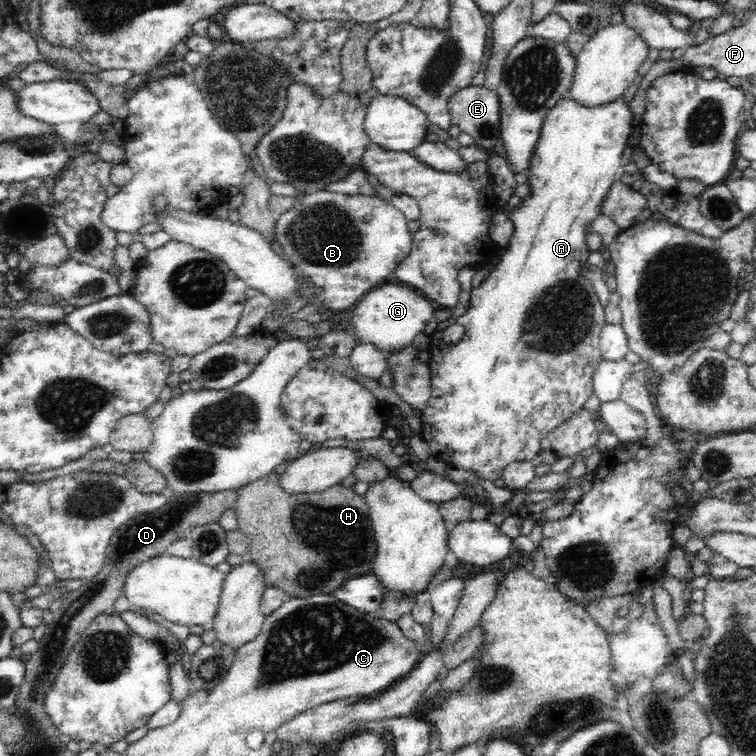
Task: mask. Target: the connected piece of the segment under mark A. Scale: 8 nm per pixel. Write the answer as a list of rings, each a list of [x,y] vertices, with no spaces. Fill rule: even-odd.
[[[566,96],[566,98],[558,100],[548,111],[541,128],[540,138],[536,148],[534,148],[534,154],[530,158],[530,166],[527,169],[529,176],[526,185],[530,187],[530,192],[528,192],[528,196],[524,196],[524,199],[516,208],[505,207],[506,213],[514,221],[514,234],[505,246],[505,253],[501,256],[500,262],[491,268],[489,275],[481,285],[473,288],[468,294],[470,308],[468,308],[466,314],[444,320],[430,336],[430,339],[432,339],[432,360],[428,360],[428,363],[431,369],[432,398],[427,400],[424,414],[421,414],[422,426],[419,434],[424,436],[432,457],[444,461],[448,466],[474,472],[480,478],[494,483],[496,479],[501,478],[503,469],[508,464],[516,461],[530,461],[535,455],[538,455],[541,452],[540,440],[552,433],[554,428],[558,428],[560,424],[570,420],[575,412],[583,408],[584,402],[593,395],[592,376],[598,364],[601,364],[604,360],[600,347],[600,336],[607,323],[605,310],[598,299],[596,290],[590,280],[583,276],[584,263],[591,253],[586,245],[586,235],[588,234],[586,228],[598,214],[601,214],[600,205],[603,198],[608,194],[612,184],[618,180],[623,166],[622,154],[626,152],[625,148],[633,131],[632,127],[632,110],[630,110],[629,102],[624,100],[622,96],[607,103],[594,104],[591,107]],[[455,323],[464,326],[466,329],[464,337],[454,346],[446,346],[444,342],[440,342],[440,346],[434,346],[434,338],[440,338],[438,332],[444,332]]]

